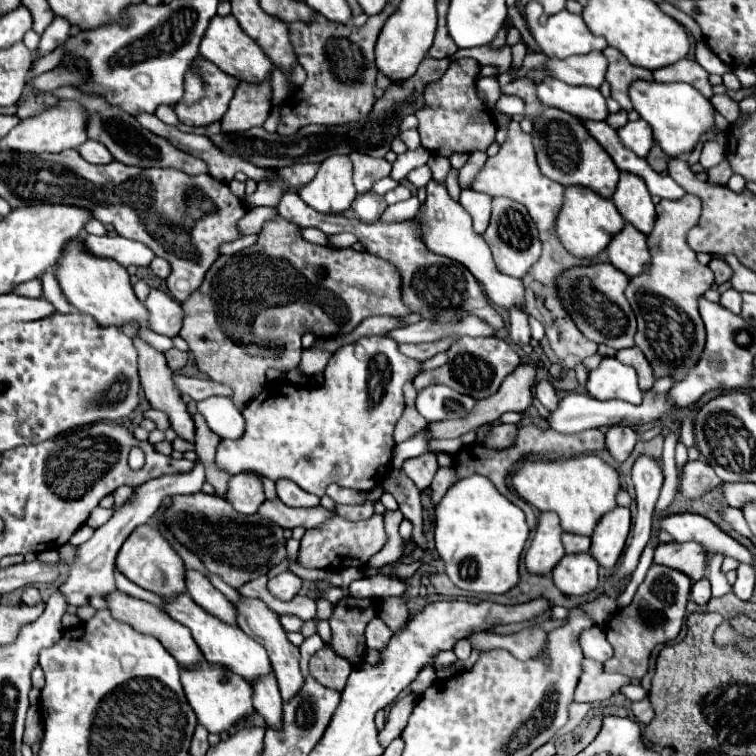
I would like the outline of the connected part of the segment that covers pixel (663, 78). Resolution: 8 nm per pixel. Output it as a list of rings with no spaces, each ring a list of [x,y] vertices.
[[[680,59],[674,65],[656,69],[654,81],[658,81],[658,83],[678,83],[678,81],[690,83],[706,99],[712,97],[712,85],[708,83],[708,73],[696,61],[690,61],[690,59]]]

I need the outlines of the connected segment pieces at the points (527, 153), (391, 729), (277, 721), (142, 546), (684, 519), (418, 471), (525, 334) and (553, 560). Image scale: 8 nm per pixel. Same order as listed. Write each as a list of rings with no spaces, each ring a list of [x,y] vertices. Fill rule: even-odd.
[[[510,121],[508,137],[502,143],[500,153],[486,161],[484,171],[474,179],[474,183],[470,187],[478,189],[482,193],[488,193],[492,197],[510,197],[510,199],[522,203],[528,209],[528,213],[540,233],[554,231],[556,217],[558,217],[558,211],[564,201],[564,187],[552,179],[548,179],[546,175],[542,175],[538,161],[536,161],[532,135],[524,133],[520,129],[520,123],[516,123],[516,121]]]
[[[408,693],[406,697],[398,699],[398,701],[392,705],[392,709],[390,709],[390,713],[388,713],[388,717],[386,717],[386,725],[384,725],[384,729],[378,733],[378,741],[380,741],[382,747],[388,747],[390,741],[404,731],[406,721],[408,721],[408,715],[412,713],[414,705],[416,705],[416,695],[414,695],[414,693]]]
[[[264,677],[264,681],[256,681],[254,709],[264,717],[270,729],[282,727],[282,707],[284,707],[284,701],[280,697],[276,677]]]
[[[140,525],[132,531],[132,535],[122,545],[116,567],[136,585],[148,589],[160,597],[176,597],[178,593],[186,593],[186,567],[176,549],[168,543],[168,539],[154,525]]]
[[[692,513],[670,515],[670,517],[662,519],[660,525],[676,541],[696,541],[696,543],[700,543],[708,557],[712,557],[716,553],[722,553],[724,557],[732,557],[740,563],[754,565],[754,559],[744,545],[740,545],[728,533],[720,531],[712,521],[708,521],[702,515],[692,515]]]
[[[424,453],[414,459],[406,459],[402,471],[418,485],[418,489],[426,489],[432,483],[432,477],[438,469],[438,461],[434,453]]]
[[[510,309],[510,339],[516,347],[530,345],[530,329],[528,329],[528,313],[520,309]]]
[[[540,513],[536,535],[524,555],[524,565],[530,575],[550,575],[564,557],[562,529],[556,513]]]

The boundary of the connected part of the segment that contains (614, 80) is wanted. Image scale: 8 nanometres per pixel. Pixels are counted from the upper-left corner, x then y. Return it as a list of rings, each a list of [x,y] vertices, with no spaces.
[[[606,47],[602,53],[606,55],[606,59],[610,63],[608,73],[606,73],[606,81],[610,83],[610,89],[612,89],[610,97],[614,101],[618,101],[624,111],[632,111],[632,101],[630,101],[630,95],[628,95],[628,89],[638,79],[652,81],[652,71],[630,65],[628,59],[614,47]]]

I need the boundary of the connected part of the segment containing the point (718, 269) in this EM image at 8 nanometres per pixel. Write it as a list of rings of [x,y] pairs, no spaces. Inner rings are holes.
[[[712,257],[712,261],[708,263],[708,267],[714,271],[714,277],[716,277],[716,283],[724,283],[732,277],[732,267],[722,259],[722,257]]]

